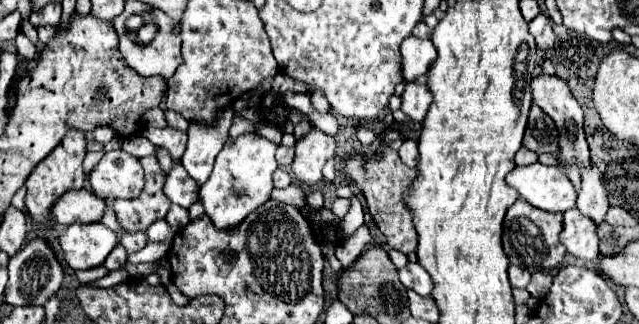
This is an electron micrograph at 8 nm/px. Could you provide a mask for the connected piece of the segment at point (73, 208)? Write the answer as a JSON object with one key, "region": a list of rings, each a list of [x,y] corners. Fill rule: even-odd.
{"region":[[[82,188],[82,190],[68,190],[64,192],[52,206],[50,218],[56,224],[88,224],[88,222],[98,222],[104,214],[106,202],[98,198],[94,192]]]}

